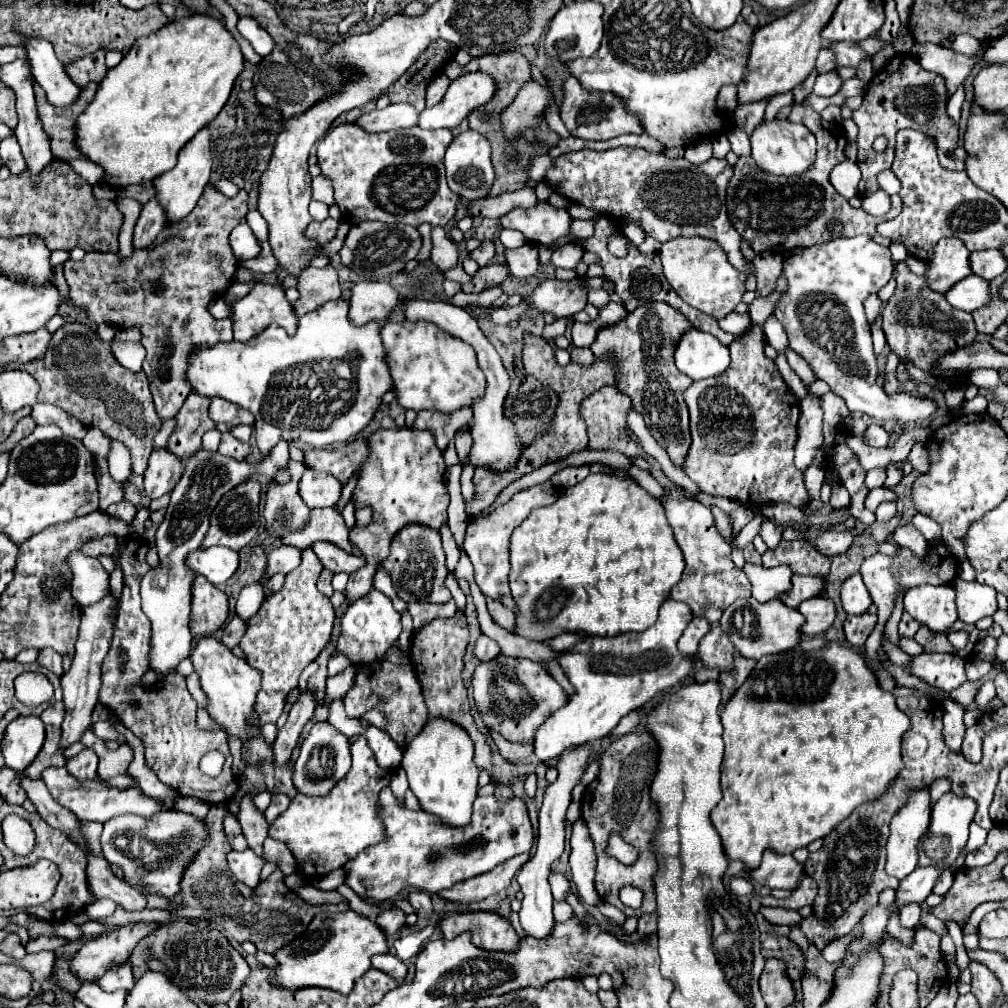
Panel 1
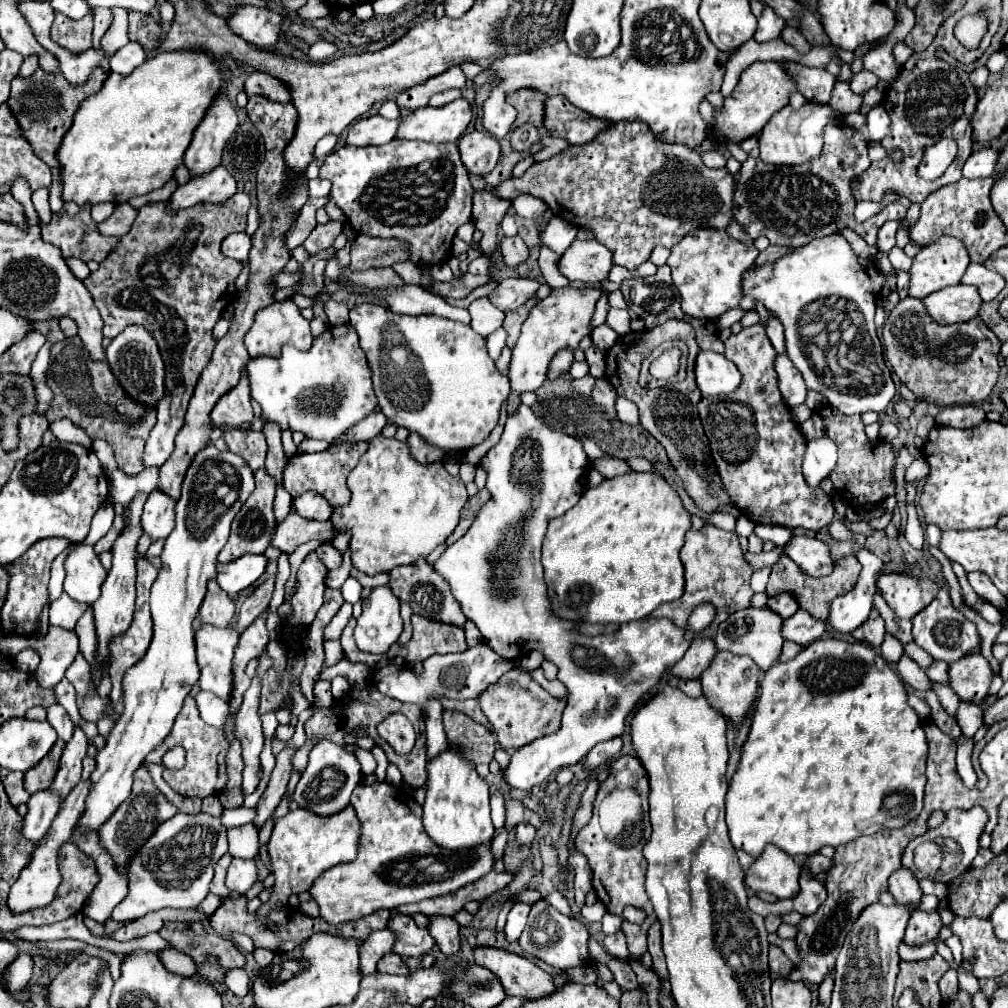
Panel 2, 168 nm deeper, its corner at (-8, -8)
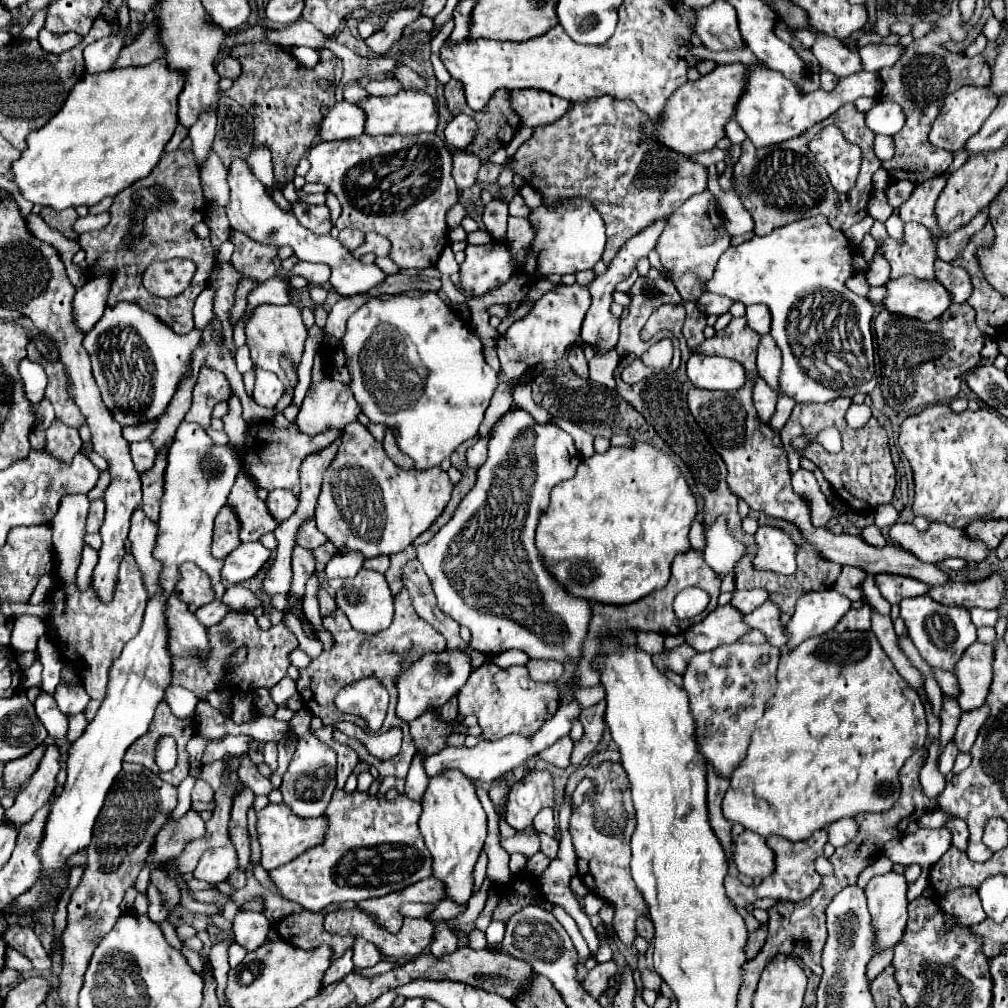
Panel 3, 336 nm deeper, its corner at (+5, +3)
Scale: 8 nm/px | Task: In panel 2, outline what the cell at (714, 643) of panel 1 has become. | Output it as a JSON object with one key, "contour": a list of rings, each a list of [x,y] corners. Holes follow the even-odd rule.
{"contour":[[[716,653],[712,665],[700,677],[704,697],[718,713],[722,713],[722,717],[728,723],[732,723],[734,729],[740,729],[744,719],[754,713],[754,705],[758,699],[758,675],[760,669],[754,665],[750,657],[734,653]]]}

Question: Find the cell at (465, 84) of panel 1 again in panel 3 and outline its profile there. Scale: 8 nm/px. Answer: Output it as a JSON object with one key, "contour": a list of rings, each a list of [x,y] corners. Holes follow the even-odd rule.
{"contour":[[[401,90],[395,96],[375,98],[369,96],[359,104],[367,114],[367,128],[365,132],[375,134],[421,134],[421,132],[435,132],[439,124],[439,108],[437,102],[427,92],[415,92],[415,90]]]}

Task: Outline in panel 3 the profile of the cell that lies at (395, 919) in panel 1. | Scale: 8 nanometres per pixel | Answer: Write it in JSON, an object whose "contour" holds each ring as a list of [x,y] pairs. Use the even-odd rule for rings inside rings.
{"contour":[[[351,948],[341,956],[337,958],[331,968],[325,972],[325,978],[323,978],[323,986],[327,984],[333,984],[333,982],[339,982],[343,976],[347,976],[349,972],[353,972],[353,958],[351,958]]]}

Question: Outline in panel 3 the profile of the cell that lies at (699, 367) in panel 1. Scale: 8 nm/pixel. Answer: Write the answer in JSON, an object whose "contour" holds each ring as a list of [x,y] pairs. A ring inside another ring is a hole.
{"contour":[[[697,352],[687,362],[687,376],[695,388],[705,390],[737,390],[745,382],[745,370],[739,362]]]}

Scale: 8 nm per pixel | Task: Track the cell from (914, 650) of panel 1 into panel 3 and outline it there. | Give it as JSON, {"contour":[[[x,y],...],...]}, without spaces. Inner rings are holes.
{"contour":[[[933,670],[933,676],[945,694],[957,696],[957,678],[953,674],[947,674],[945,670]]]}

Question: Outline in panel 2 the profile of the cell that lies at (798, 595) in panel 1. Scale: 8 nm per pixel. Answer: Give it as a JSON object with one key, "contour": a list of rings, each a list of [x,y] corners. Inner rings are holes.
{"contour":[[[780,593],[776,597],[770,597],[768,603],[766,603],[768,609],[772,609],[774,613],[778,613],[782,619],[790,617],[792,613],[798,611],[798,605],[796,605],[796,599],[790,595],[790,593]]]}

